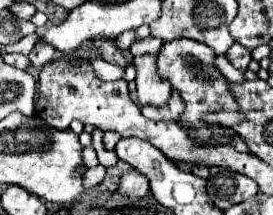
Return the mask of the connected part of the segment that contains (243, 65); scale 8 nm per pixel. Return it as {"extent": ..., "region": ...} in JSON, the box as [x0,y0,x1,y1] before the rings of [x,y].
{"extent":[226,43,252,73],"region":[[[234,43],[234,45],[228,49],[226,57],[228,57],[228,61],[230,61],[236,69],[240,69],[242,73],[248,69],[248,63],[252,61],[250,49],[246,49],[246,47],[240,45],[240,43]]]}

